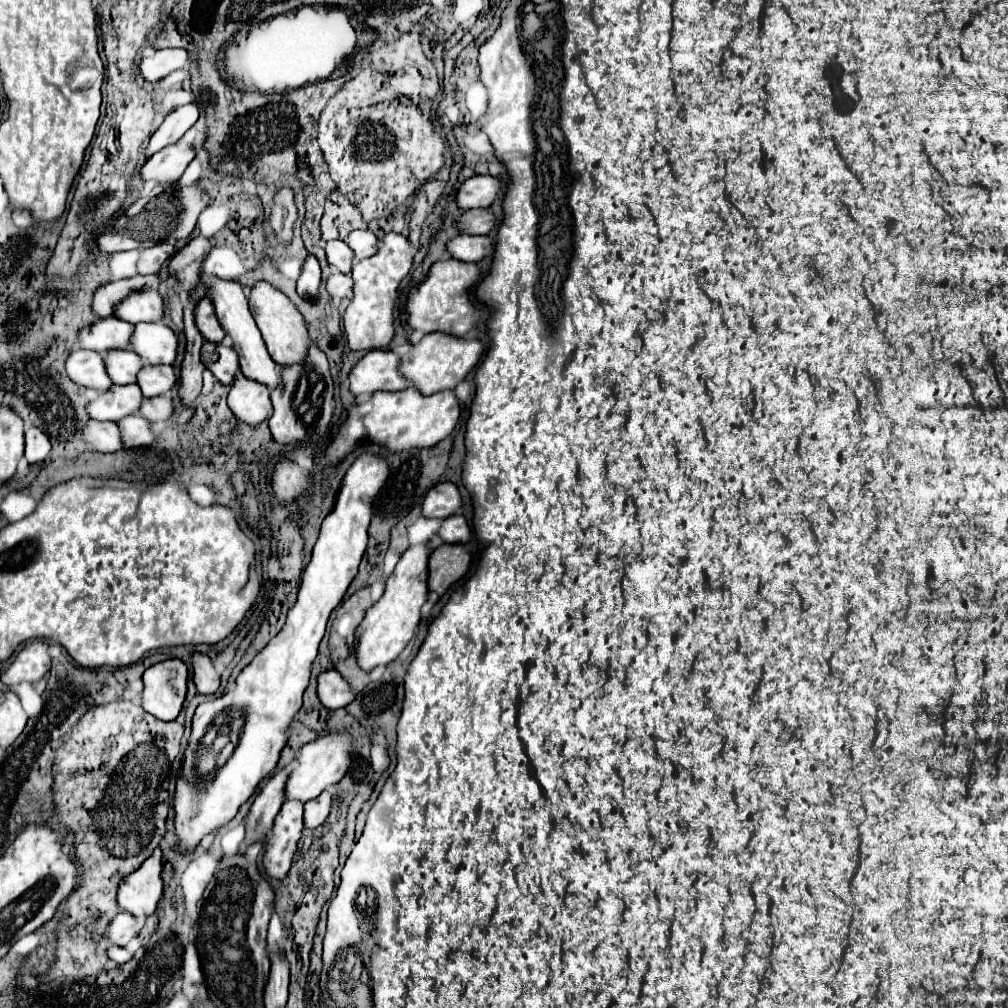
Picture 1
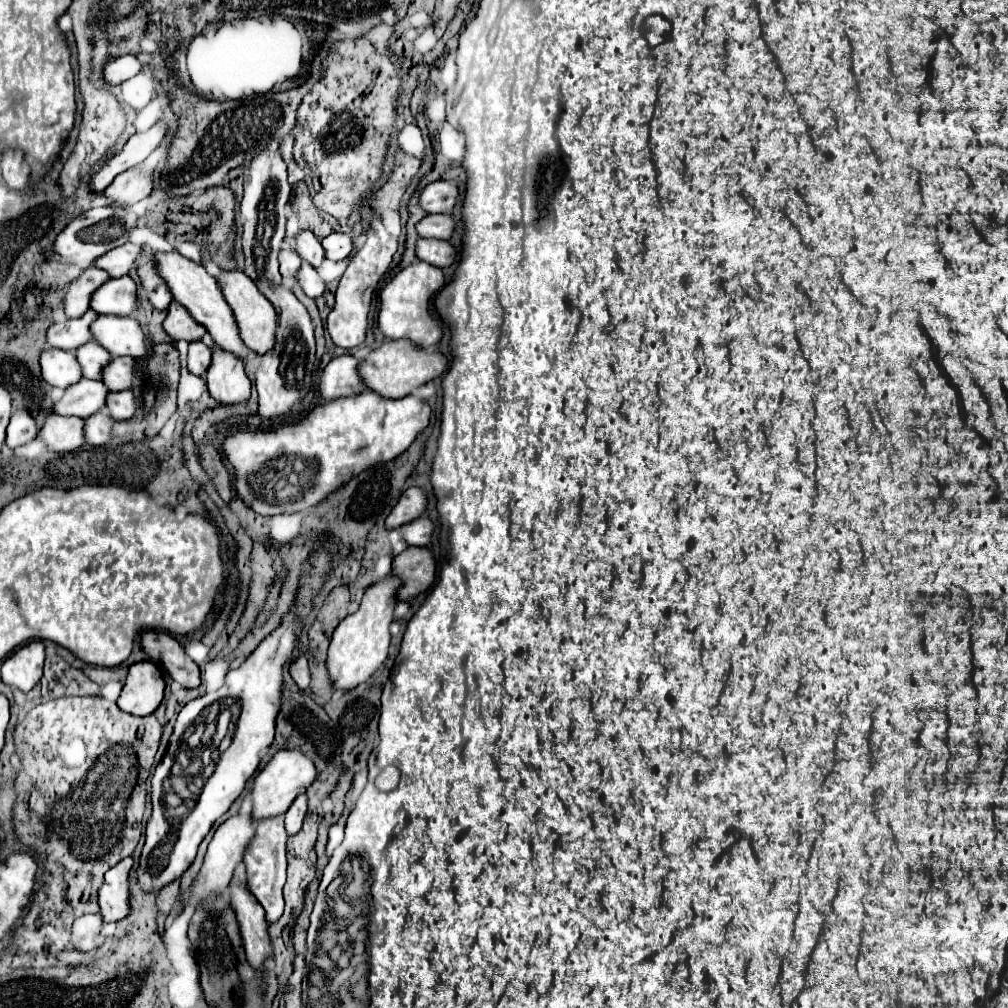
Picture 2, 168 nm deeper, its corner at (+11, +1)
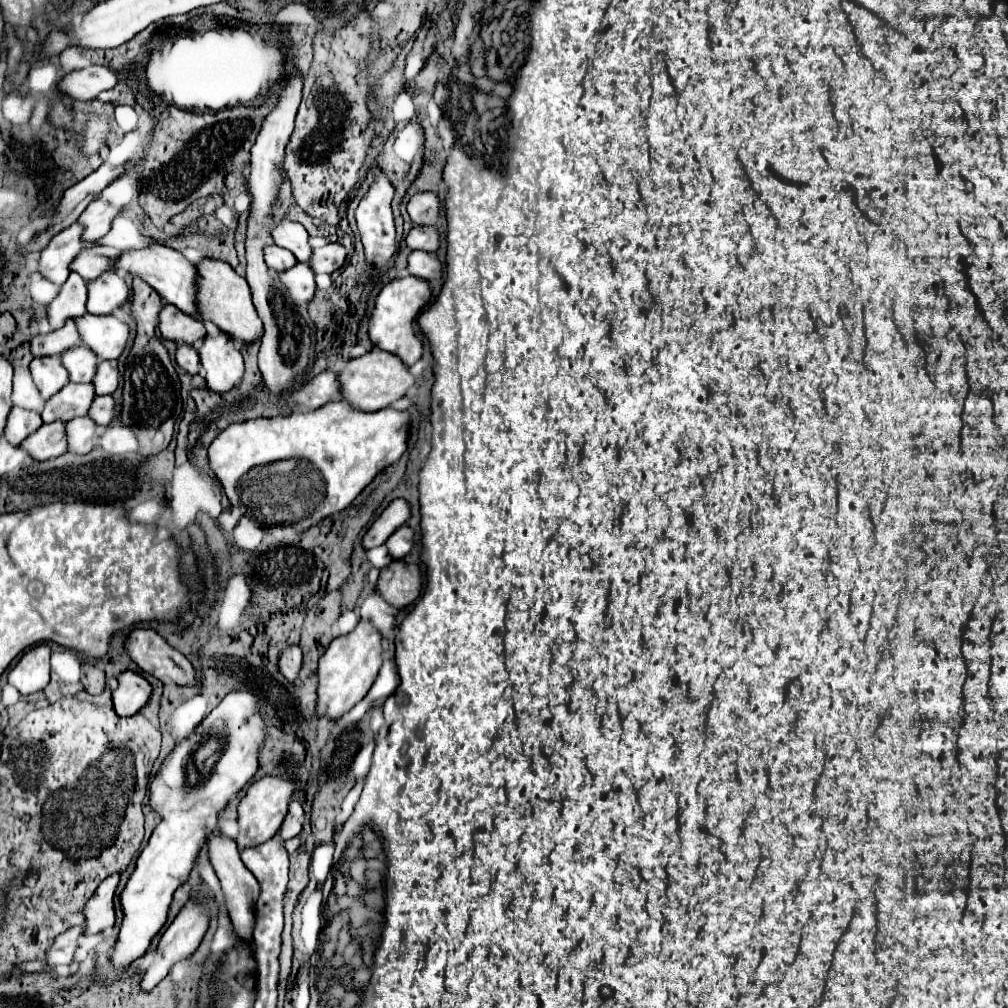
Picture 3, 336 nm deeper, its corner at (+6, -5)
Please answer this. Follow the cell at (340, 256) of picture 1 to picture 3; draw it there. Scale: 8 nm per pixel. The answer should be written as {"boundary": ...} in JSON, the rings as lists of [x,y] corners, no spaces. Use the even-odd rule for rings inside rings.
{"boundary":[[[280,220],[276,222],[276,226],[272,228],[272,240],[276,246],[290,250],[298,262],[308,262],[312,248],[308,244],[308,232],[302,224],[298,222],[290,222],[290,220]]]}

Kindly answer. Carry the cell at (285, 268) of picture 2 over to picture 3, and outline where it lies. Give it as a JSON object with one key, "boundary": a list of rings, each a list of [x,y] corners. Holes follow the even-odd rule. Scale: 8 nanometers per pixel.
{"boundary":[[[270,244],[270,246],[264,248],[264,262],[268,264],[268,268],[272,268],[276,272],[282,272],[282,270],[292,268],[296,264],[296,258],[288,250]]]}

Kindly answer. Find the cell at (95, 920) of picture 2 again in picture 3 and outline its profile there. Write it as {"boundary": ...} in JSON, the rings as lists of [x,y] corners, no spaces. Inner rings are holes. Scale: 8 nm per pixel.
{"boundary":[[[74,926],[72,930],[66,930],[64,934],[56,936],[54,944],[50,946],[50,950],[46,952],[46,958],[44,962],[50,966],[50,968],[56,968],[60,964],[70,964],[74,960],[74,952],[76,952],[76,946],[78,946],[78,938],[82,936],[84,928],[82,926]]]}

